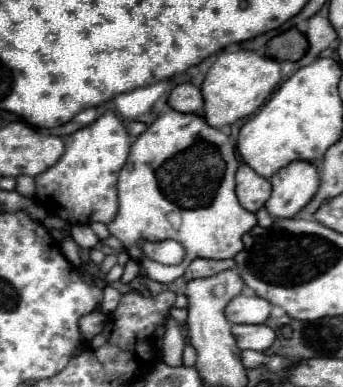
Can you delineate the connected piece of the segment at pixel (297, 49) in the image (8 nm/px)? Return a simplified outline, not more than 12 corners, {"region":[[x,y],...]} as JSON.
{"region":[[299,29],[275,35],[265,55],[277,61],[297,61],[309,47]]}

